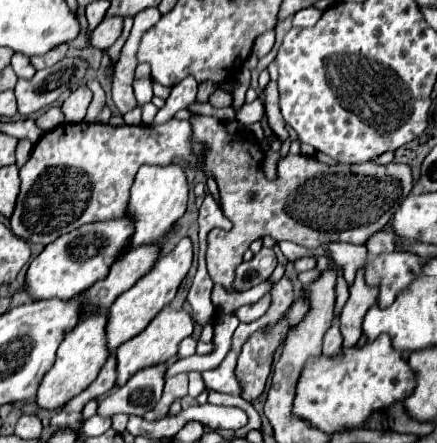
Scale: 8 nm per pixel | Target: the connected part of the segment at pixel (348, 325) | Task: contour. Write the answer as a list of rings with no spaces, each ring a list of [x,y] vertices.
[[[362,268],[356,274],[354,284],[350,286],[350,298],[342,308],[340,316],[340,334],[344,338],[342,346],[350,348],[356,346],[356,342],[362,336],[362,318],[366,316],[366,310],[374,306],[378,296],[378,288],[368,288],[362,278]]]

